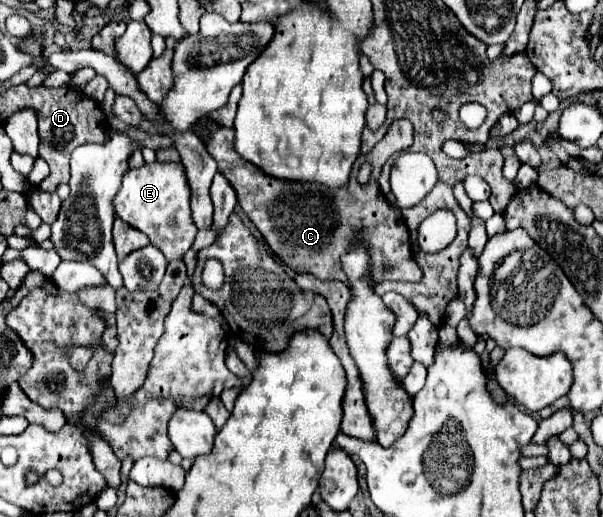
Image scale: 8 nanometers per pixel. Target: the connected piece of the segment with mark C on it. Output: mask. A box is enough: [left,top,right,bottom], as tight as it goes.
[201,117,423,283]

